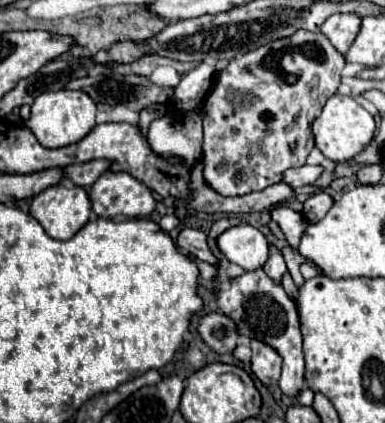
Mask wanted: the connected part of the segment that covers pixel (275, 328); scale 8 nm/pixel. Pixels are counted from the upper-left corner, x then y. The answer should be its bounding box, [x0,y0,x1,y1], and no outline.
[217,269,305,397]

